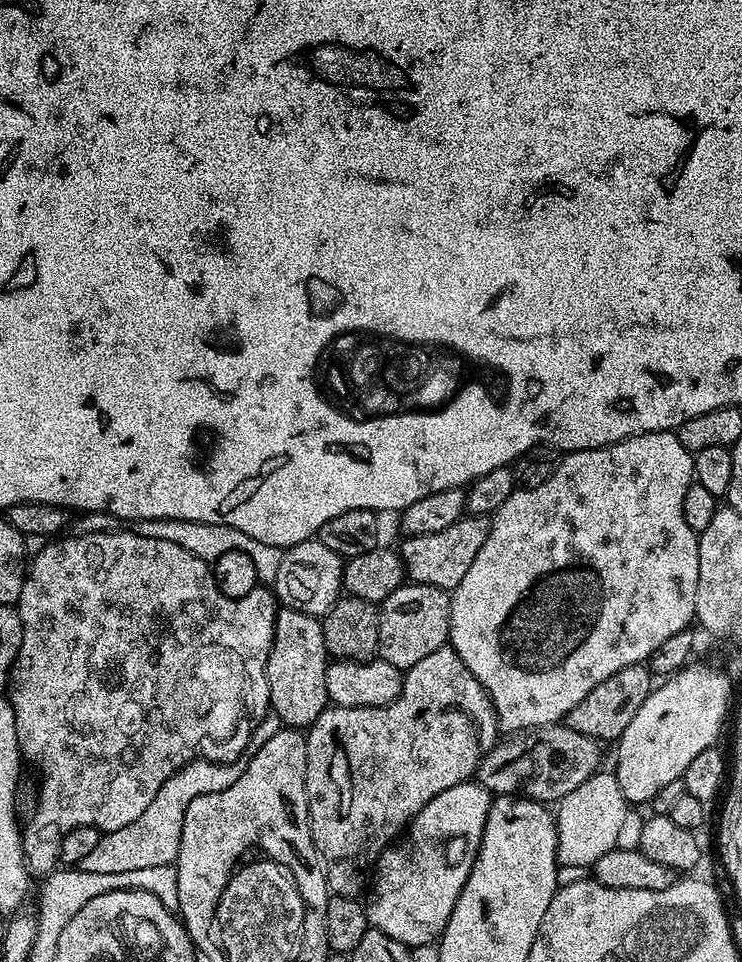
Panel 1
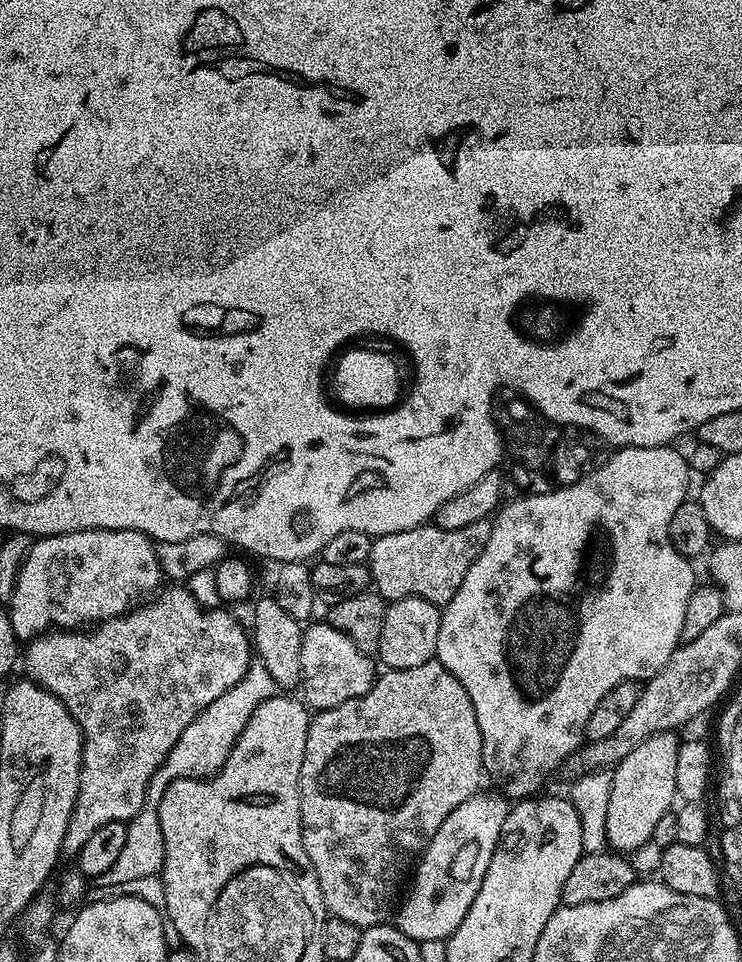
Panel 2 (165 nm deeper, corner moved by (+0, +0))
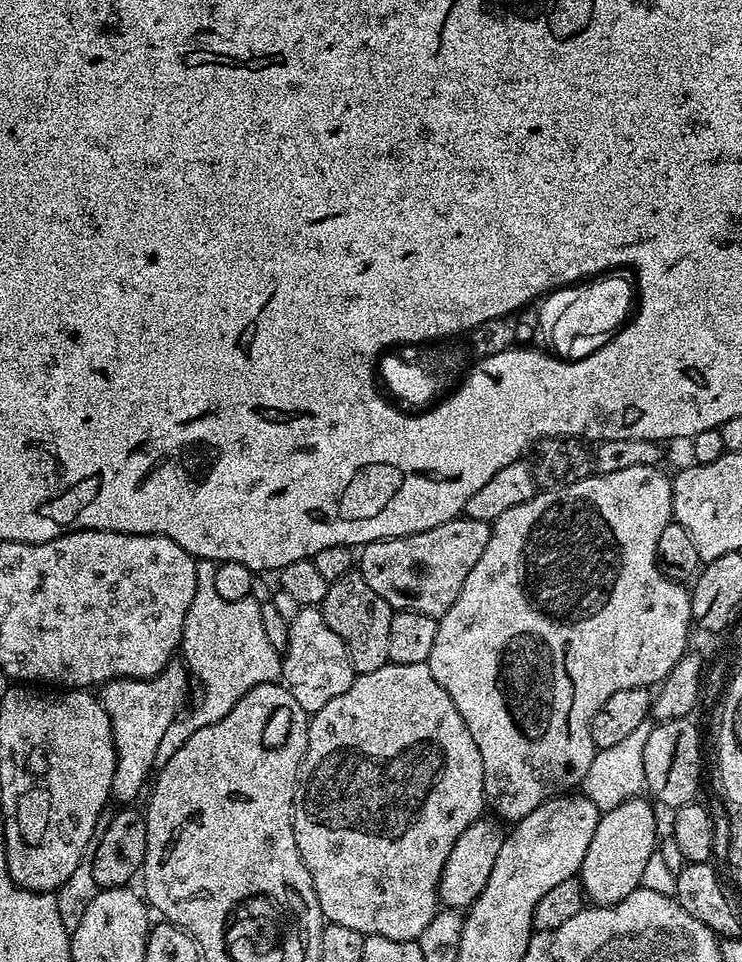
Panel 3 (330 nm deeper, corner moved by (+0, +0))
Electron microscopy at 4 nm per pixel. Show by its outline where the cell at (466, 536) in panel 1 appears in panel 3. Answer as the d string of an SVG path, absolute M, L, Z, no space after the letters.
M457 518L418 534L375 540L359 549L358 571L366 586L371 586L374 594L382 594L393 610L439 618L462 594L462 586L482 558L491 533L492 525L487 520Z

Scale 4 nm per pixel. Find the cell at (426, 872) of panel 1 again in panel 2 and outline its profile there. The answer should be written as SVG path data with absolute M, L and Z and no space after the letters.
M481 790L475 796L466 798L462 806L454 806L454 810L446 814L446 822L438 826L434 838L420 853L410 876L412 889L408 897L406 892L394 916L395 927L402 934L417 942L447 941L454 930L458 930L462 918L466 918L482 886L482 878L486 878L490 858L496 843L500 841L502 826L510 807L509 801L499 791L496 792Z

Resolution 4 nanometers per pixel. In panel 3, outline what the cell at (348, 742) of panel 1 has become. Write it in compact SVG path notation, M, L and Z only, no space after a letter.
M389 662L373 672L361 672L350 690L346 690L346 694L338 694L338 698L326 702L322 710L311 713L308 722L308 745L300 763L300 777L296 782L292 825L294 842L298 842L298 854L306 870L310 870L318 906L327 923L358 930L364 937L381 936L394 938L398 942L419 941L422 930L426 930L430 918L434 918L438 911L438 889L446 858L450 858L450 850L454 850L454 842L458 842L462 830L481 819L483 812L480 811L485 811L485 808L482 754L478 754L478 746L474 746L474 738L470 738L470 730L466 730L466 722L462 722L462 714L458 714L458 706L454 706L450 694L446 694L446 690L438 686L438 678L430 674L427 662Z

